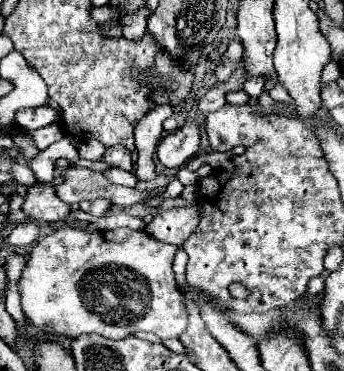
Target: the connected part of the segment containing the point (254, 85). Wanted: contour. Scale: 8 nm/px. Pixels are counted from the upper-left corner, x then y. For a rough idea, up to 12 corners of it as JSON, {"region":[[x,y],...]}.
{"region":[[264,76],[251,78],[244,83],[243,90],[250,97],[258,98],[260,88],[267,80]]}

